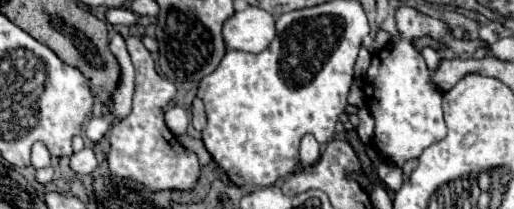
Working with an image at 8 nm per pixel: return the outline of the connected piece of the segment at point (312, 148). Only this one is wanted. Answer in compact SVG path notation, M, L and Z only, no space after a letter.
M305 135L305 139L301 141L301 165L309 167L309 165L317 163L319 155L321 155L319 143L313 139L313 135Z

